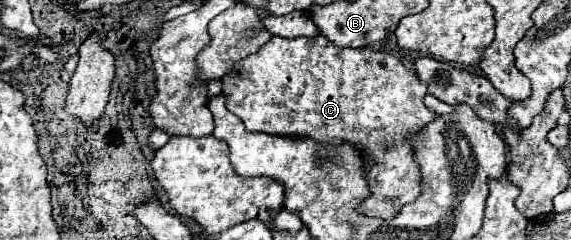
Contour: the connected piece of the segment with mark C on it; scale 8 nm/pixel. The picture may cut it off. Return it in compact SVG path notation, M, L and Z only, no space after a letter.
M273 36L269 42L265 42L261 46L261 50L257 50L257 54L251 54L249 58L243 58L241 62L237 62L237 66L233 66L233 72L229 72L223 78L223 94L229 100L229 110L233 114L237 114L249 132L265 132L265 134L283 134L283 136L313 136L319 142L331 142L331 144L339 144L339 142L353 142L357 146L361 146L361 150L365 150L369 154L369 160L373 162L371 172L369 172L369 186L373 190L373 196L369 200L365 200L361 204L361 214L367 216L379 216L379 218L393 218L399 208L407 202L413 202L421 188L419 188L419 180L421 174L417 172L417 164L413 160L413 152L409 150L409 142L407 142L407 134L413 134L417 130L421 130L421 126L429 124L431 120L437 118L437 114L433 114L431 110L425 108L423 104L423 96L427 94L427 86L417 78L417 74L407 68L399 58L395 58L391 52L381 52L381 50L371 50L371 48L337 48L333 46L333 42L329 42L325 36L315 36L315 38L283 38L283 36Z

